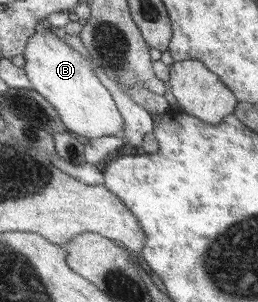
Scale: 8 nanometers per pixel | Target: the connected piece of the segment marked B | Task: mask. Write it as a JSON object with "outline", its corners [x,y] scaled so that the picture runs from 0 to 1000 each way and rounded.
{"outline":[[[159,86],[143,109],[116,123],[93,192],[89,228],[124,272],[116,295],[209,358],[267,440],[337,464],[438,450],[481,434],[484,401],[442,315],[388,275],[341,195],[295,162],[279,162],[209,103],[174,99]]]}

